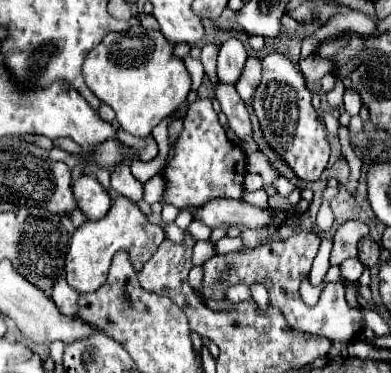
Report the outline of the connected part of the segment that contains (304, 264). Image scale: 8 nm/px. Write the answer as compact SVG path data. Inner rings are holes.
M298 230L292 238L288 240L280 240L280 242L268 242L262 244L258 248L254 248L254 252L230 252L230 254L216 254L214 258L210 258L204 264L204 298L206 300L224 300L226 288L232 284L252 284L252 282L264 282L270 294L270 302L276 304L278 308L282 308L286 322L290 328L294 330L302 330L306 334L316 334L316 336L326 336L332 342L342 342L348 344L354 338L358 338L364 330L364 318L362 318L362 310L360 308L350 308L346 302L346 290L342 282L328 282L320 294L320 300L316 306L306 306L300 298L298 286L304 274L310 272L312 262L318 254L318 246L320 246L320 236L316 236L314 232L302 232ZM226 264L234 264L234 272L230 272L230 280L226 280L226 284L222 284L222 288L212 288L212 282L218 280L218 272L222 272L222 268L226 268Z

